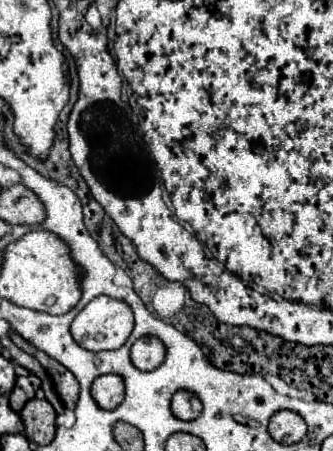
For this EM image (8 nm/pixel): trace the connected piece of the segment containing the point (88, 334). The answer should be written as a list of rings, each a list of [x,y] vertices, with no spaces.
[[[97,296],[95,300],[91,300],[73,320],[71,324],[71,336],[75,338],[75,342],[87,350],[99,352],[99,350],[115,350],[121,348],[129,334],[133,330],[133,312],[131,306],[125,304],[123,300],[115,300],[109,296]]]

